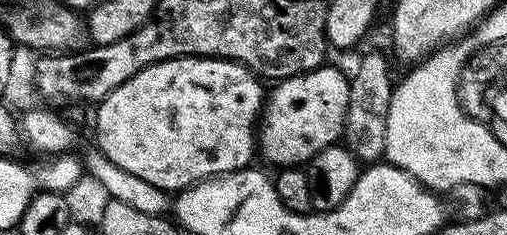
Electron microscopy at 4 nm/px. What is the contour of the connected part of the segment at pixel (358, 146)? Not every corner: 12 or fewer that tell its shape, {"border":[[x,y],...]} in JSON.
{"border":[[370,50],[349,75],[344,145],[386,153],[391,59]]}

